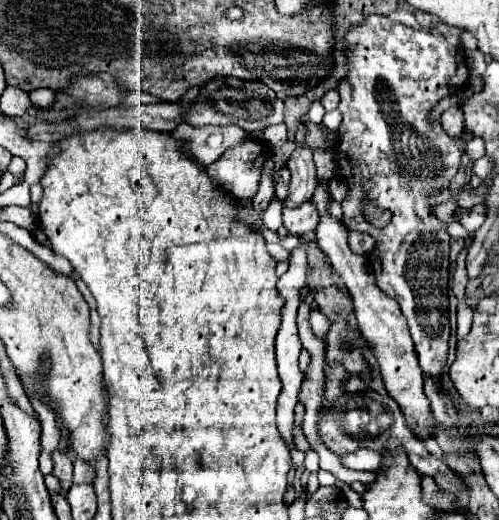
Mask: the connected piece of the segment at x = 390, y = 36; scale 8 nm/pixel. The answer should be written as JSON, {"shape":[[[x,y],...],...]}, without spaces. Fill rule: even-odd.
{"shape":[[[369,16],[363,24],[355,26],[347,34],[349,42],[349,76],[339,86],[341,104],[339,112],[343,122],[337,130],[335,158],[339,174],[347,180],[347,196],[343,198],[343,224],[347,230],[361,230],[375,238],[375,248],[369,254],[369,266],[375,274],[377,286],[387,296],[397,300],[403,316],[409,322],[413,342],[417,346],[419,364],[423,372],[437,384],[437,392],[445,402],[447,412],[457,412],[459,408],[453,402],[449,390],[443,388],[441,376],[447,362],[449,350],[449,246],[451,236],[445,222],[433,214],[431,198],[441,190],[451,186],[453,176],[461,166],[461,156],[465,154],[465,144],[445,134],[439,120],[431,120],[431,110],[445,98],[455,94],[459,88],[469,84],[469,68],[465,54],[459,46],[453,46],[441,34],[431,34],[415,28],[407,28],[401,22],[395,22],[387,16]],[[369,194],[379,202],[381,208],[391,210],[391,222],[377,230],[365,218],[361,210],[361,198]]]}

